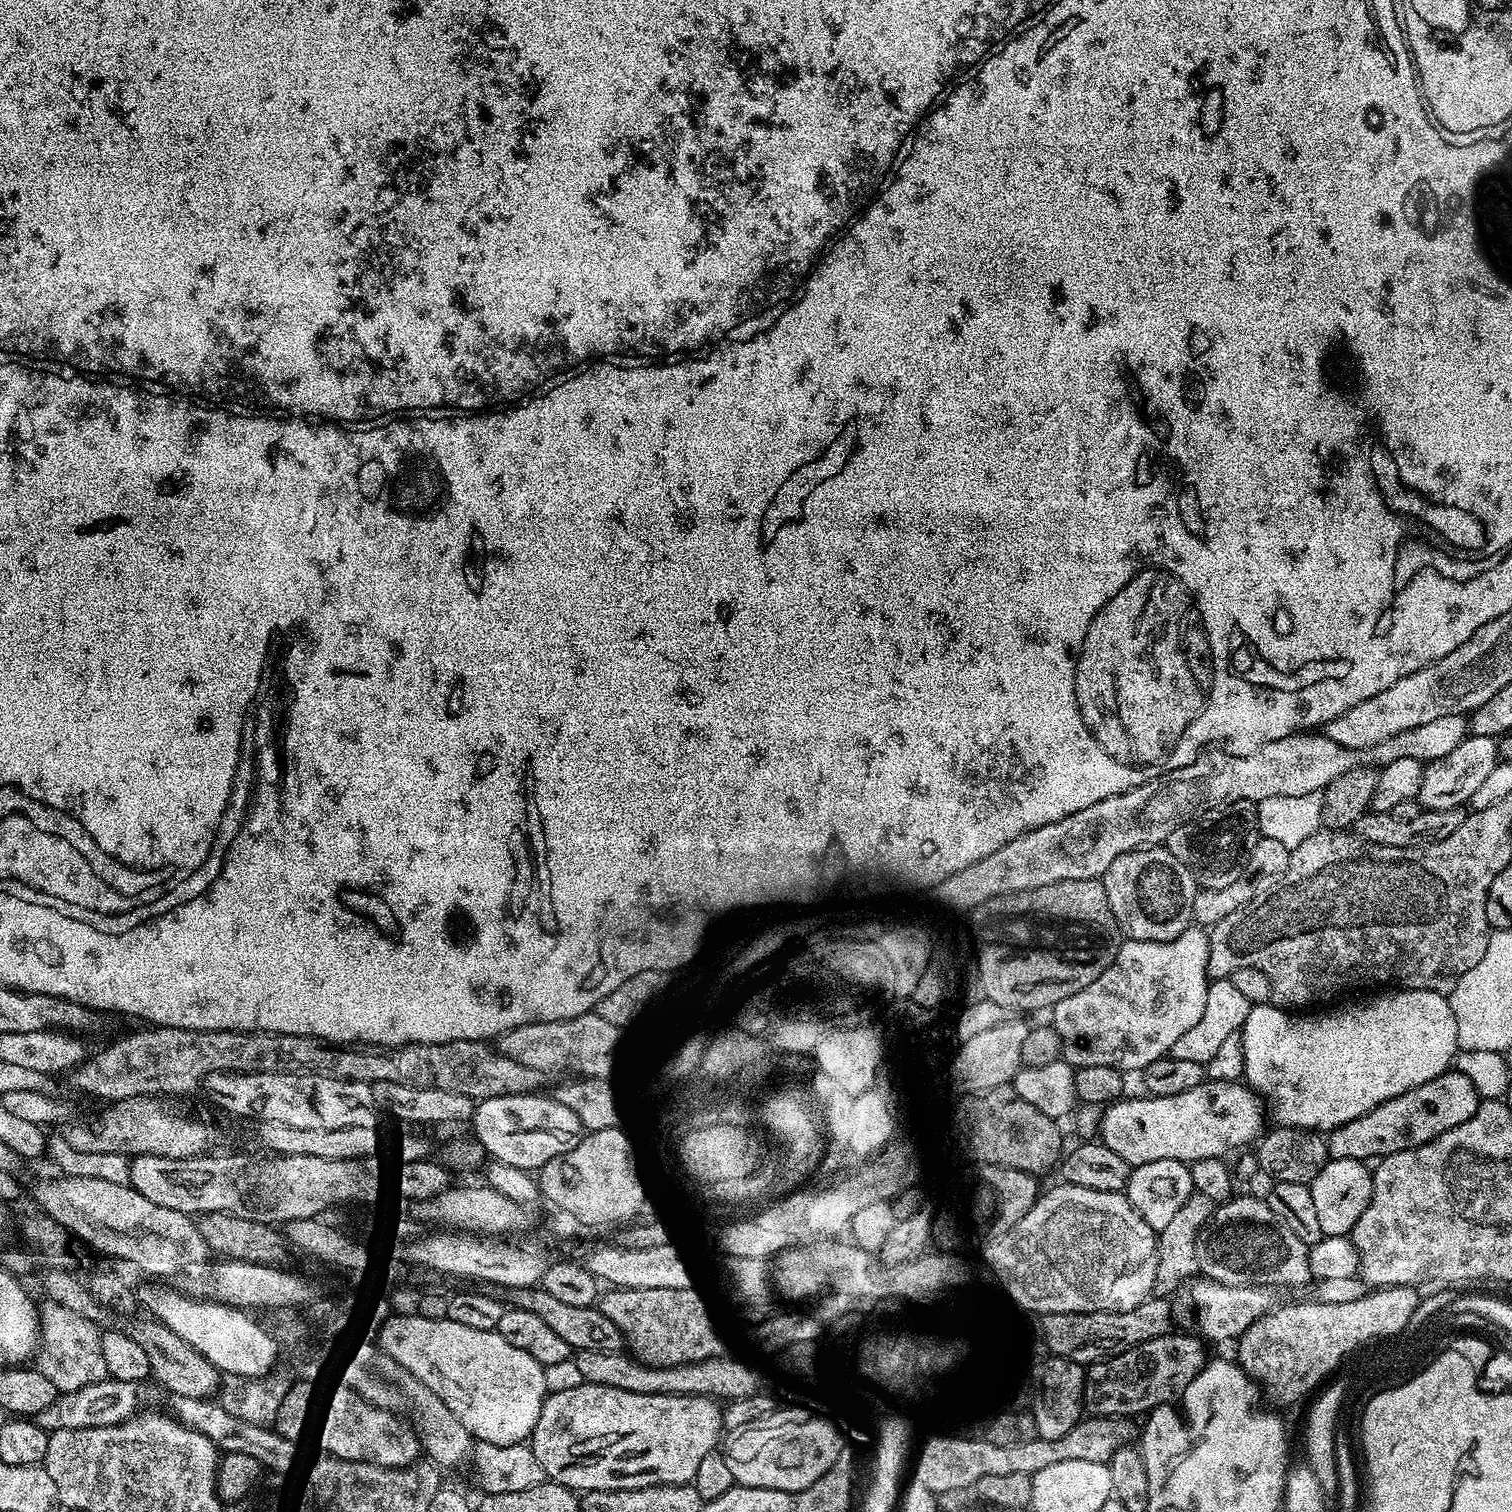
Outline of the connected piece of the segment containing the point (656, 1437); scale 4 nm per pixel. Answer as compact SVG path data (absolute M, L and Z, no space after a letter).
M587 1382L577 1385L577 1388L564 1388L553 1396L551 1393L545 1399L530 1437L532 1454L551 1483L571 1488L577 1494L635 1492L656 1490L661 1486L684 1486L695 1476L700 1459L712 1444L708 1437L708 1416L715 1414L715 1403L704 1398L629 1392L624 1388L606 1388Z

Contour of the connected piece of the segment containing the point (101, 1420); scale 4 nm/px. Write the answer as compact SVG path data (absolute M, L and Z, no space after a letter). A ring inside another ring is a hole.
M107 1379L94 1382L90 1386L82 1386L82 1390L62 1392L56 1400L46 1406L34 1417L35 1424L51 1434L58 1430L86 1430L98 1426L114 1426L137 1415L148 1400L148 1388L144 1384L135 1384L135 1379Z

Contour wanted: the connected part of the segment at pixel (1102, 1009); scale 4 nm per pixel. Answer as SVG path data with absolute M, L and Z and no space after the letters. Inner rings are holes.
M1200 926L1188 928L1178 938L1166 942L1125 939L1116 961L1098 978L1094 978L1090 986L1078 990L1078 994L1065 1000L1062 1005L1073 1034L1080 1039L1085 1061L1098 1066L1114 1066L1131 1074L1135 1068L1143 1070L1155 1060L1167 1057L1174 1042L1178 1042L1178 1038L1182 1038L1190 1026L1195 1026L1198 1018L1202 1018L1202 1010L1206 1010L1211 946L1209 933Z

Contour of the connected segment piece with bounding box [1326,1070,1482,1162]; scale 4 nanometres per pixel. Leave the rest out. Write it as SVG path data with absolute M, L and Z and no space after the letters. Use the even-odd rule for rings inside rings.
M1449 1070L1438 1078L1406 1090L1406 1094L1390 1098L1374 1106L1374 1110L1331 1129L1326 1136L1329 1157L1333 1160L1372 1162L1407 1148L1417 1148L1438 1138L1446 1130L1466 1122L1466 1118L1470 1118L1478 1110L1481 1099L1474 1088L1474 1082L1466 1074Z

